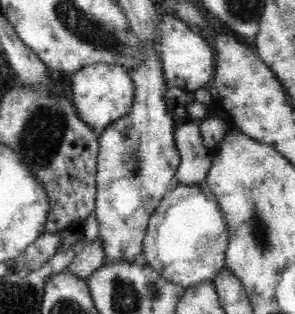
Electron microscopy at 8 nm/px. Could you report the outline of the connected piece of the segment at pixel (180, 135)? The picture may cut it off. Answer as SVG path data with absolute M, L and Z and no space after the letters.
M189 121L177 127L174 131L174 141L181 157L174 183L204 183L211 166L212 150L202 145L198 122Z

